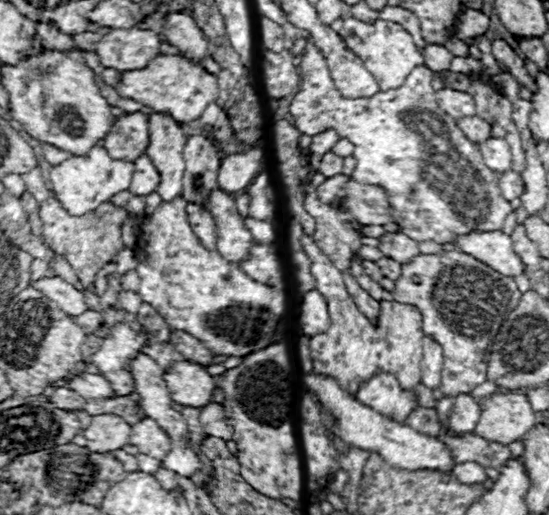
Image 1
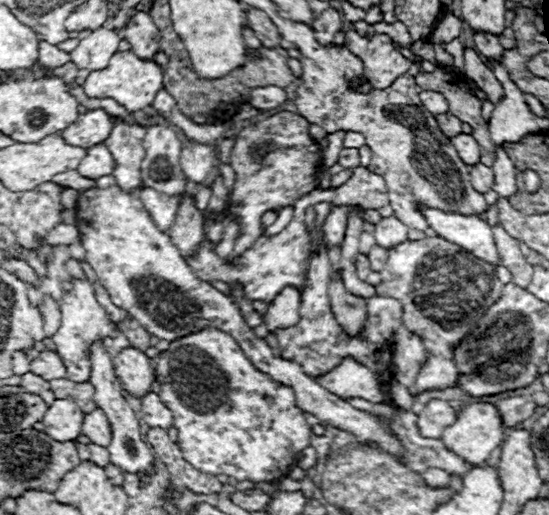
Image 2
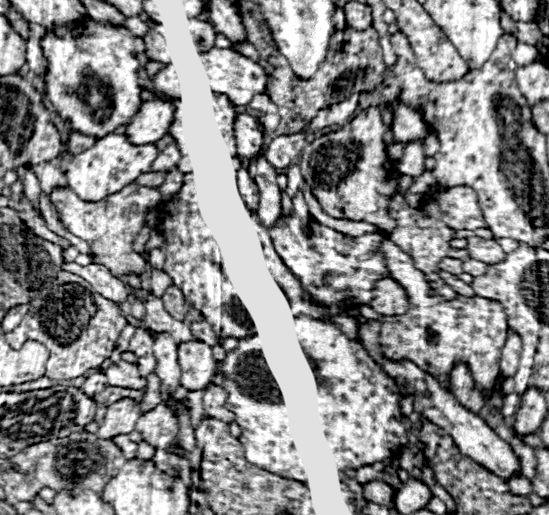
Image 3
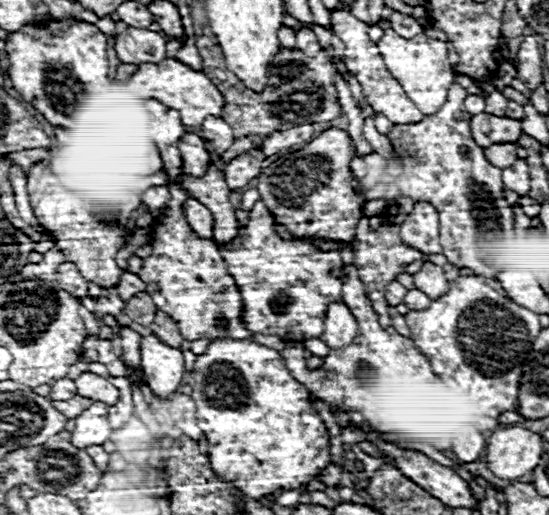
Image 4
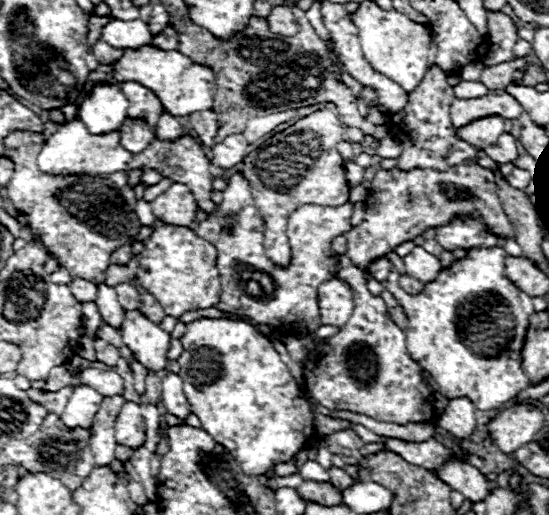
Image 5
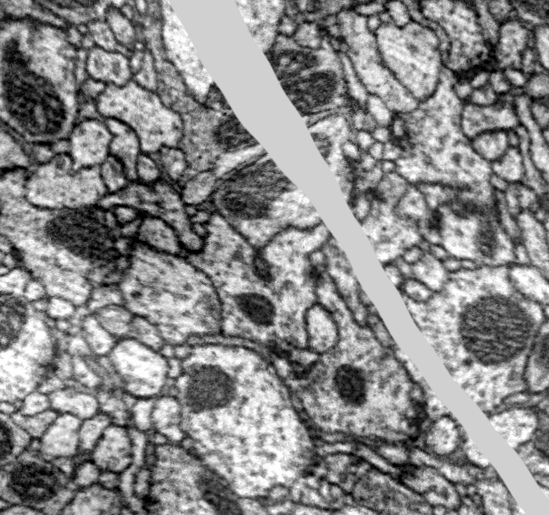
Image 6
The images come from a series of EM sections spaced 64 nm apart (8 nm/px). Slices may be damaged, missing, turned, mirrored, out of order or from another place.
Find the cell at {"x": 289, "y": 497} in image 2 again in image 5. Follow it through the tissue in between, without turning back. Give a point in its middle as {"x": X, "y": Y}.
{"x": 367, "y": 498}

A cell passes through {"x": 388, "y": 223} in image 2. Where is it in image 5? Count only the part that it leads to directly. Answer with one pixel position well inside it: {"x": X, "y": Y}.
{"x": 419, "y": 264}

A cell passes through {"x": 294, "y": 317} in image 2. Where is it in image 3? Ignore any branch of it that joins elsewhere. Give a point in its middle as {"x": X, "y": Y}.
{"x": 392, "y": 298}

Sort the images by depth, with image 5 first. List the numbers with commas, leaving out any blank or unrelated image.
5, 6, 4, 3, 1, 2

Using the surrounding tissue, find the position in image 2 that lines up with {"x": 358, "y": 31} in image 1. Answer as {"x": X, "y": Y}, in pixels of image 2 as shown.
{"x": 356, "y": 40}

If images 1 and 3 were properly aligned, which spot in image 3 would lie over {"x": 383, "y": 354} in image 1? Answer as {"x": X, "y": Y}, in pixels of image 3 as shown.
{"x": 463, "y": 338}

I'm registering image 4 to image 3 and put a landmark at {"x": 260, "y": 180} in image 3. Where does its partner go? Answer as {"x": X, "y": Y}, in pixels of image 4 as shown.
{"x": 215, "y": 207}

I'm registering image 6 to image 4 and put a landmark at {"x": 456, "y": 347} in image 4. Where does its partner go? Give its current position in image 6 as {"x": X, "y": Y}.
{"x": 458, "y": 336}

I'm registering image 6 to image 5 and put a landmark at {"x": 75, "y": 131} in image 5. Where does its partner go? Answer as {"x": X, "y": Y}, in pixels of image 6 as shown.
{"x": 62, "y": 162}

